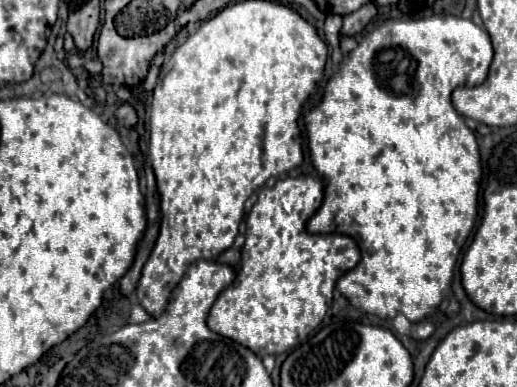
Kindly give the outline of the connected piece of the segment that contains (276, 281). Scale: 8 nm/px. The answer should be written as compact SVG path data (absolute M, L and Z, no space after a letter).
M299 176L277 180L271 188L261 188L257 202L253 204L247 222L245 222L245 244L241 248L241 268L235 280L217 296L211 312L207 316L207 326L241 346L255 352L259 358L267 354L281 354L301 342L313 332L333 296L335 282L347 270L355 268L361 252L357 242L345 234L307 234L307 218L321 206L323 200L323 182L317 176Z

